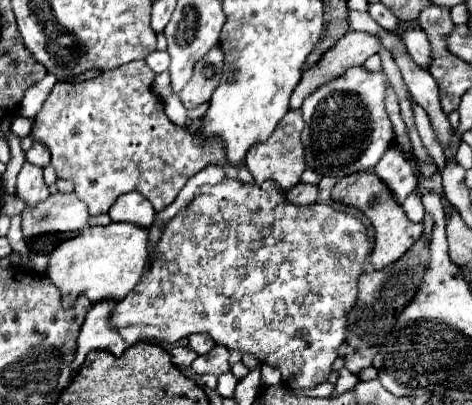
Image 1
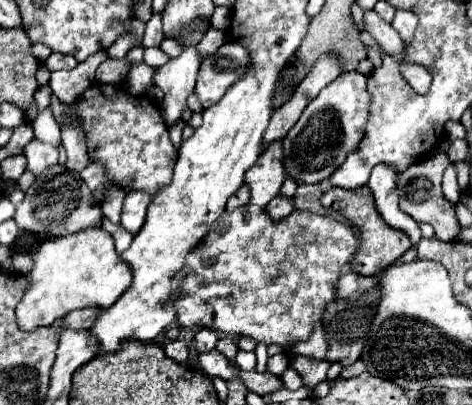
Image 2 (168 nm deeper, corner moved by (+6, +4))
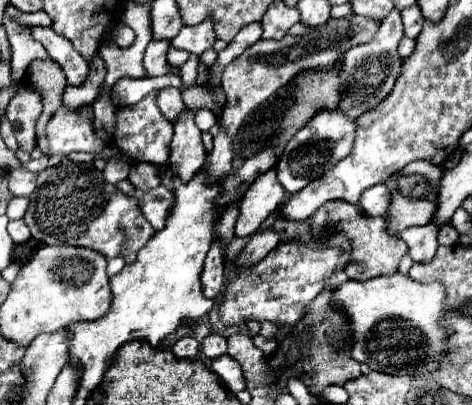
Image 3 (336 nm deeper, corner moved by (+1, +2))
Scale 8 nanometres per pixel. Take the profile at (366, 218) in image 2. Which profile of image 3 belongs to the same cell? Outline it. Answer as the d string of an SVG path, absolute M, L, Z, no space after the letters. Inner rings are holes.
M328 201L312 215L312 239L318 241L318 239L334 235L338 231L344 231L352 245L352 255L344 269L350 279L366 281L366 279L380 277L380 275L394 275L398 271L398 261L408 251L406 243L400 237L392 237L386 233L384 219L362 217L362 213L358 213L358 207L350 205L346 201Z

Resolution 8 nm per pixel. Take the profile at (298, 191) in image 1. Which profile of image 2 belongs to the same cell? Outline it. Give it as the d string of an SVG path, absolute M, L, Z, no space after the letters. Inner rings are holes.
M277 195L277 197L267 205L269 217L275 217L275 219L283 219L283 217L289 215L293 209L295 209L293 197L285 197L285 195Z

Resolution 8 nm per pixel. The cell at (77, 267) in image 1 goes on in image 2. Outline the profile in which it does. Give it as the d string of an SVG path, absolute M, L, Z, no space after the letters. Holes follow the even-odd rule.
M89 227L89 229L83 229L83 231L75 233L75 235L49 239L35 253L35 267L27 275L27 279L29 279L29 291L25 293L25 297L21 299L21 303L17 305L19 327L23 331L33 331L37 327L45 327L45 325L53 323L57 317L65 317L69 311L81 309L81 307L99 305L99 307L107 309L107 307L111 307L123 295L123 291L131 283L131 277L133 277L131 267L129 267L129 263L125 265L125 261L121 259L121 255L115 251L113 237L109 233L105 233L103 229L99 229L99 227Z

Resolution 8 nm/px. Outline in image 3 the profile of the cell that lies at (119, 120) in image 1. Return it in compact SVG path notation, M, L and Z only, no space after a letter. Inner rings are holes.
M146 97L138 105L118 109L116 117L118 117L118 123L116 123L114 139L118 139L118 147L122 149L122 153L138 161L146 161L146 163L166 163L168 161L174 125L170 125L170 121L162 117L154 97Z

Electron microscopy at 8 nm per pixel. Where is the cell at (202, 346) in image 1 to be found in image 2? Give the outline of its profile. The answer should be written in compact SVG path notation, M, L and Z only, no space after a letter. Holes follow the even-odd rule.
M199 329L195 333L195 349L199 353L205 353L205 351L211 351L217 343L217 333L213 329Z

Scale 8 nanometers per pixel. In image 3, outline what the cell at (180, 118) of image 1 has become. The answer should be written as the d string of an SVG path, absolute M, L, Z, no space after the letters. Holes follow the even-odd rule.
M200 109L196 112L195 124L202 133L208 132L216 124L216 117L210 110Z

